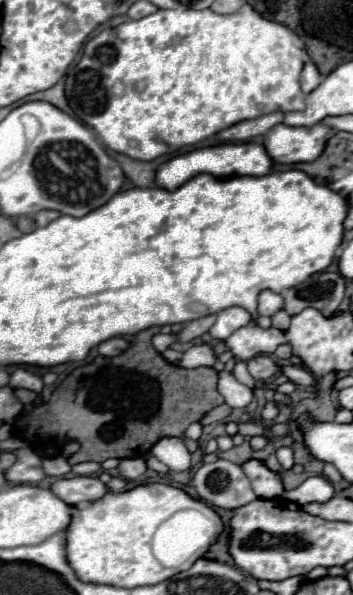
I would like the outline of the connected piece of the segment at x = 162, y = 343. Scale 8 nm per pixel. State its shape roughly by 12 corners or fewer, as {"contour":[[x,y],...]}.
{"contour":[[158,333],[154,348],[162,353],[176,341],[175,334]]}

